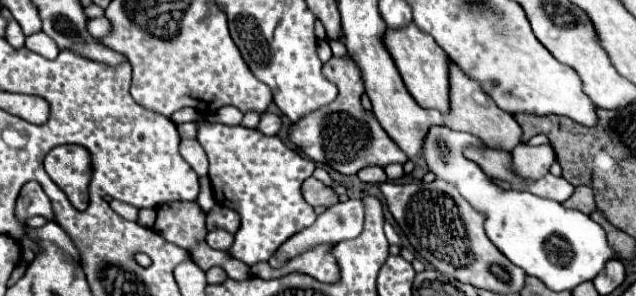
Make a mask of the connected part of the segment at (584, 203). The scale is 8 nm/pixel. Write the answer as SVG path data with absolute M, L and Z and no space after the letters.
M578 186L578 188L574 190L572 198L566 200L562 206L566 206L566 208L576 208L576 210L580 210L580 212L584 212L584 214L592 214L592 212L596 210L594 194L592 194L592 190L588 190L586 186Z

